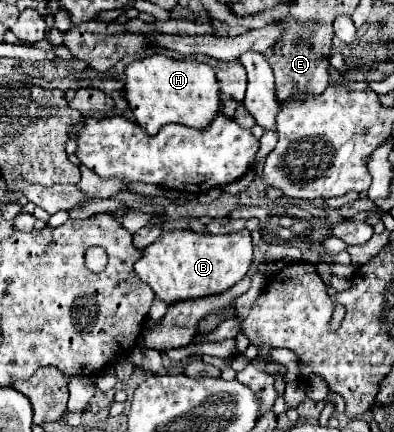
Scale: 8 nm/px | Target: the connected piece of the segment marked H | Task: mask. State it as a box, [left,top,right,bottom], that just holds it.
[126,56,220,134]

